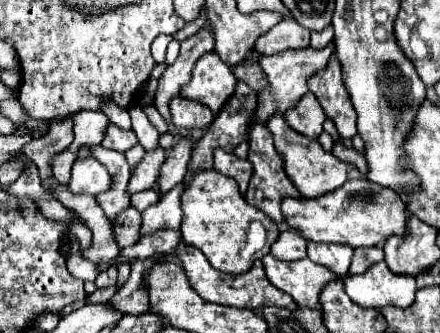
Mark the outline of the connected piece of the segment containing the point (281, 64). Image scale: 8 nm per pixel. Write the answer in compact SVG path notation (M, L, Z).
M330 43L328 47L324 47L320 51L308 47L308 49L302 49L302 51L284 51L284 53L270 55L270 57L268 55L260 55L258 57L258 65L260 65L260 69L266 75L268 87L258 91L258 105L256 105L256 111L250 117L250 125L256 125L256 121L266 123L272 115L286 113L288 109L292 109L304 97L304 93L308 91L306 79L310 75L314 75L316 71L324 69L332 53L334 53L334 43Z

